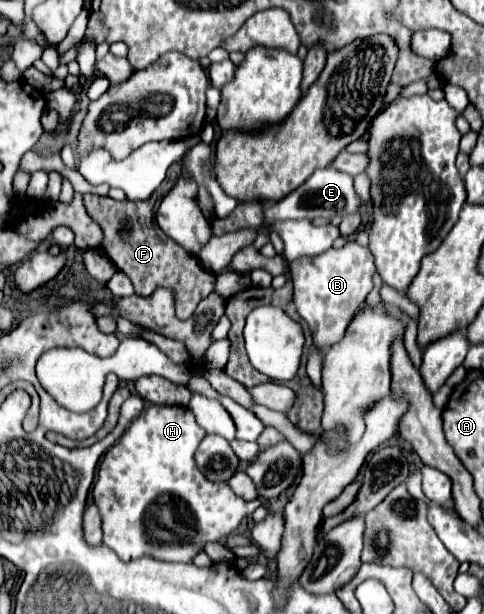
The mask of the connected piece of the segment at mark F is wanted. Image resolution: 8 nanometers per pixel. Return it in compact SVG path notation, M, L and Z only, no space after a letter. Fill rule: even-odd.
M155 192L147 200L123 200L117 202L109 196L85 194L83 202L87 214L93 222L97 222L103 230L101 250L103 254L115 262L115 266L129 276L135 293L140 296L149 296L159 286L169 286L175 290L176 316L185 320L193 315L199 302L214 290L215 274L205 270L193 254L189 254L183 246L173 242L163 230L157 226L155 210L159 204L161 192Z

